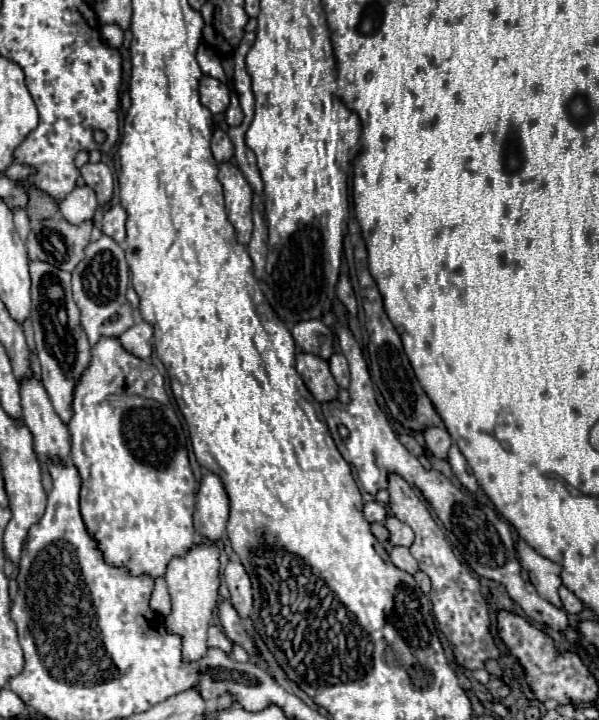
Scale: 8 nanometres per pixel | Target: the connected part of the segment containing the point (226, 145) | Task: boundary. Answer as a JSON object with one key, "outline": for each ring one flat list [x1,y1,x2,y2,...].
{"outline":[[216,128,214,136,212,136,212,154,214,154,214,158,216,158,218,164,228,162,234,156,234,146,232,146,228,134,222,132,220,128]]}

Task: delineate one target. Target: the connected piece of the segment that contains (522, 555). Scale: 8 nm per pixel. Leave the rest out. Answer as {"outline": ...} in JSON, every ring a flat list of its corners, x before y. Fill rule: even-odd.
{"outline":[[522,538,518,540,516,550,518,550,520,564,528,572,530,582,534,584,540,598,548,600,556,608,562,608,560,596,558,596,558,588,562,586,562,578,560,578,562,566,544,558,544,556,540,556,538,552,534,552]]}

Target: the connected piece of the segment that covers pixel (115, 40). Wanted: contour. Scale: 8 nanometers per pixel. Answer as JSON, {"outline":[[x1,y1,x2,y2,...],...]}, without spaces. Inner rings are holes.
{"outline":[[102,26,102,36,108,46,120,48,122,46,122,30,120,26]]}

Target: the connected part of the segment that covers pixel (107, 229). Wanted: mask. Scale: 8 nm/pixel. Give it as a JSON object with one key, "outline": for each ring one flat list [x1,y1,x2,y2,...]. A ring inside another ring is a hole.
{"outline":[[110,206,102,220,102,232,114,238,118,244,126,240,126,210,122,206]]}

